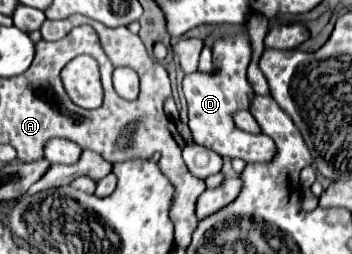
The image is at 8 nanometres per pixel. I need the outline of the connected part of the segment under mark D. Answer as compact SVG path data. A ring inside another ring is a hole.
M243 25L243 31L227 35L227 37L219 37L215 41L215 45L213 45L213 65L215 65L215 69L211 73L185 75L183 93L185 93L187 105L189 105L189 129L193 133L193 141L195 143L217 151L221 157L229 157L229 159L239 157L239 159L243 159L247 163L267 163L267 159L275 157L275 143L271 141L271 137L245 133L239 127L235 127L235 121L233 121L235 111L251 109L251 103L255 99L253 85L247 79L247 67L251 63L251 57L253 57L253 45L251 45L251 37L249 37L249 29L247 29L247 25Z

